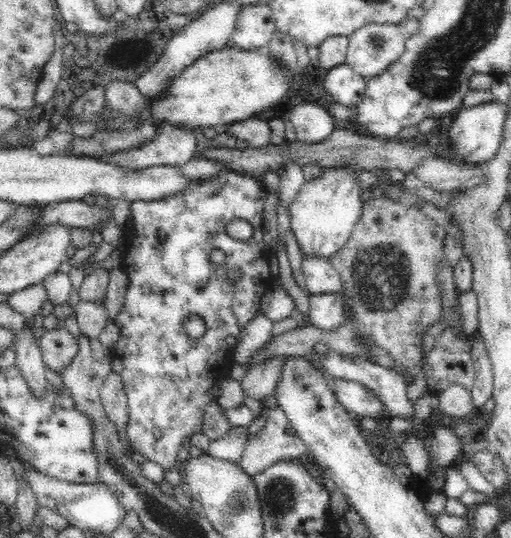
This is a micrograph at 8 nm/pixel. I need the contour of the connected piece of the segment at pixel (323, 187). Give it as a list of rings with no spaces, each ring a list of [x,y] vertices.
[[[330,166],[321,171],[320,176],[306,180],[296,198],[289,204],[291,230],[303,256],[325,256],[331,258],[352,234],[354,225],[362,214],[363,201],[358,171],[363,168]]]

